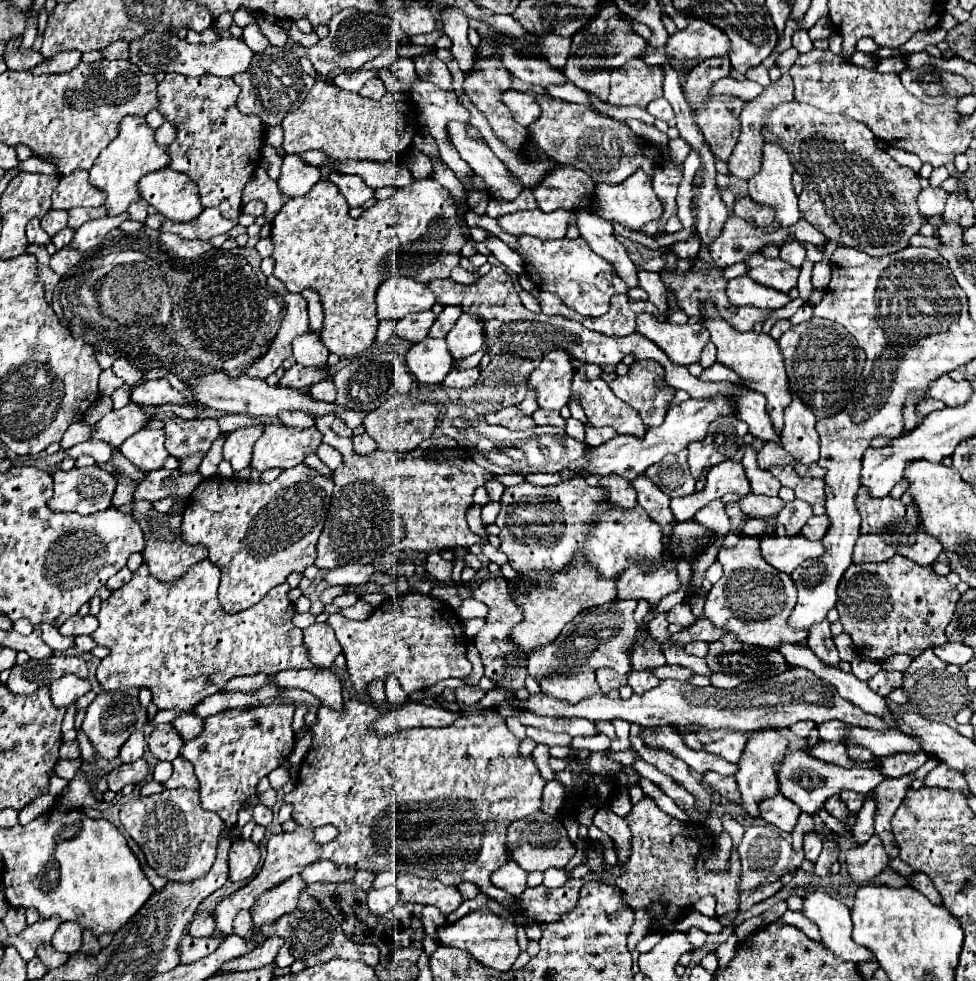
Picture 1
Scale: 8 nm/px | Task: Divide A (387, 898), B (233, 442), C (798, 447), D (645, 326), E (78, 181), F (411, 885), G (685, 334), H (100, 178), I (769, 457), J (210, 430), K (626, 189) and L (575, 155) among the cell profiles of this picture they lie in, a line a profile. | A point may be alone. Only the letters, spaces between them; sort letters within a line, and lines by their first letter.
A
B
C
D G
E
F
H
I
J
K
L

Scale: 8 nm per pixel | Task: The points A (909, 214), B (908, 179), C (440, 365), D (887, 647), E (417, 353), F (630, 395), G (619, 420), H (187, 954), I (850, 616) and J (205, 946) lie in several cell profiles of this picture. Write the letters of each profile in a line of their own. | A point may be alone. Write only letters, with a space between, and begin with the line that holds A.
A B
C E
D I
F
G
H J

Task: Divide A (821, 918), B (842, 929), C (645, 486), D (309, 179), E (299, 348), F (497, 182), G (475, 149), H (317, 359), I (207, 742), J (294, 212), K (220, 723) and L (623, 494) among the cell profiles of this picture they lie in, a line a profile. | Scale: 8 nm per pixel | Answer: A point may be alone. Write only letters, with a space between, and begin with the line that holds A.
A B
C
D
E H
F G
I K
J
L

